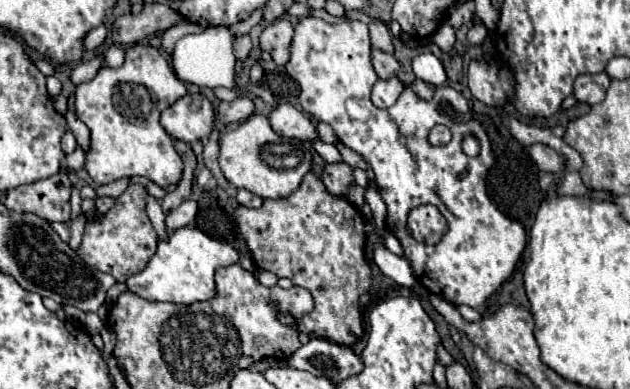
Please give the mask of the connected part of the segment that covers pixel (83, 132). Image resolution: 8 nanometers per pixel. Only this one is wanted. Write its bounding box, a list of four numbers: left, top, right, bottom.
[65,112,89,150]

